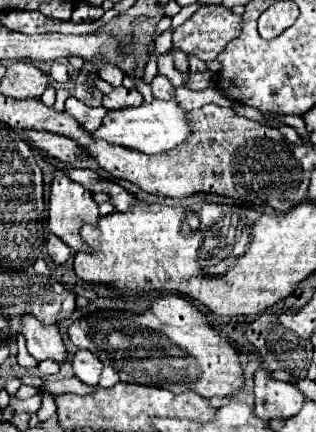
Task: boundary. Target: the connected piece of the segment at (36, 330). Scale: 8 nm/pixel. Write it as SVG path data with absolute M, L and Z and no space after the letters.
M23 314L21 316L21 332L27 340L27 350L29 354L41 362L41 360L65 360L65 346L59 334L57 326L43 326L33 314Z

